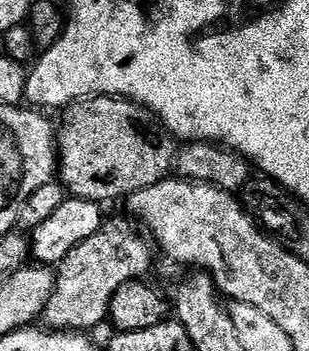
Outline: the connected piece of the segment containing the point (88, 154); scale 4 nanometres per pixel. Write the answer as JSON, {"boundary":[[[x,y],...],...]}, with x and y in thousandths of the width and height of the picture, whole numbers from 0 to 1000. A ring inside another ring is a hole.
{"boundary":[[[324,268],[230,291],[197,325],[181,507],[217,556],[346,581],[553,504],[570,396],[485,313],[411,279]]]}

